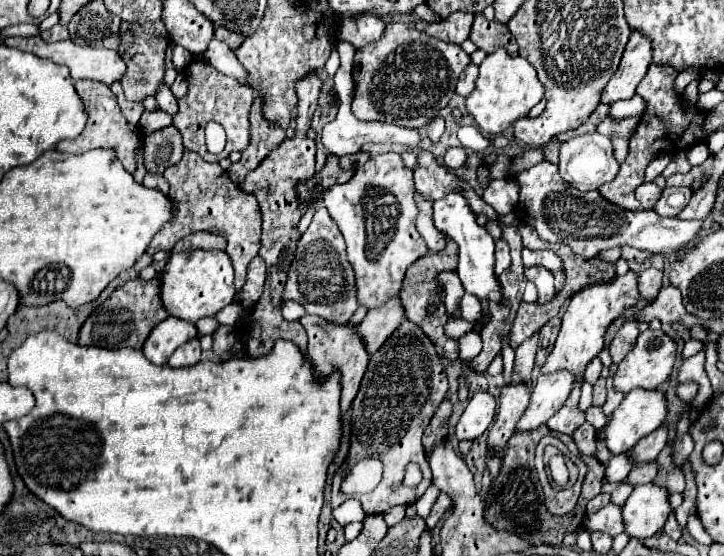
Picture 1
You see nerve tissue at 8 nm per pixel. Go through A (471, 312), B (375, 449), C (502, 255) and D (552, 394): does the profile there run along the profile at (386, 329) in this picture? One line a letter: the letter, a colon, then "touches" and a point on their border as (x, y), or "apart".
A: apart
B: touches (389, 337)
C: apart
D: apart

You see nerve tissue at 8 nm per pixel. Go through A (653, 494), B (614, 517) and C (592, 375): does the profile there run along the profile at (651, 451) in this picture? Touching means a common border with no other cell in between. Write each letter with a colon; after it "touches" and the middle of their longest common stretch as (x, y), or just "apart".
A: apart
B: apart
C: apart

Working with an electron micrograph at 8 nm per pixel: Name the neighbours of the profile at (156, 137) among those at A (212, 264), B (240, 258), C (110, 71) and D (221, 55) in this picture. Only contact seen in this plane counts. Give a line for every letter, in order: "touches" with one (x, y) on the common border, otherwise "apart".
A: apart
B: touches (176, 163)
C: apart
D: apart

